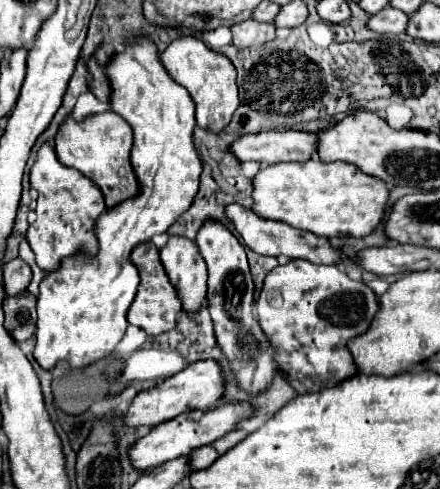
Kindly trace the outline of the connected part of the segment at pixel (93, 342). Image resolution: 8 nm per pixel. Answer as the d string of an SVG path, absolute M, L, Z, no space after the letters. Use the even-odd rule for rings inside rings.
M147 35L129 37L125 49L107 63L111 85L111 109L133 129L131 165L141 193L107 209L97 221L97 257L71 257L61 269L47 275L39 285L35 361L51 371L61 361L71 369L83 369L105 359L119 345L127 329L127 309L139 287L139 273L129 261L135 245L165 233L169 225L189 209L201 175L201 161L193 147L195 103L185 87L175 83L159 61L159 49Z

